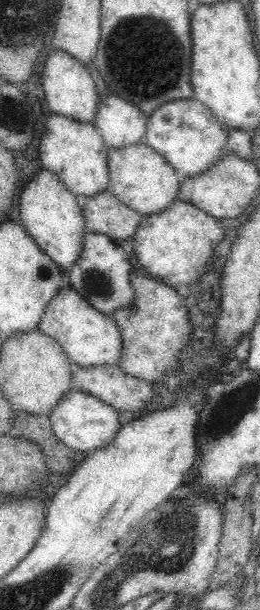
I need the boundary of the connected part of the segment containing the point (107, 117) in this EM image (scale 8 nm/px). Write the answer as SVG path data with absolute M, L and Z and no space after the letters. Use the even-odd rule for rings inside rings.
M100 94L93 123L108 149L121 149L144 141L147 117L116 94Z

